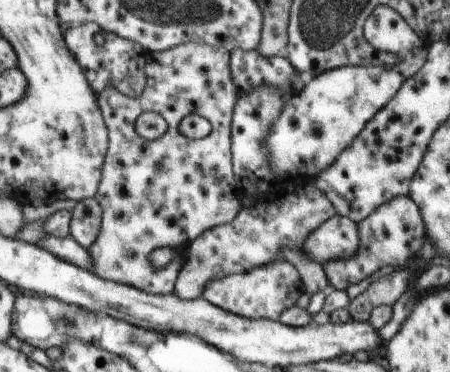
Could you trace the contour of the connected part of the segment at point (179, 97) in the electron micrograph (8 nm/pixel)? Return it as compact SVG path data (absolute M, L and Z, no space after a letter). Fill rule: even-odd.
M198 42L180 44L178 48L170 48L166 52L152 52L146 63L146 76L149 76L149 83L138 98L130 98L112 86L97 95L98 106L108 126L109 141L100 188L94 196L103 209L101 230L96 242L88 248L88 254L94 262L90 272L96 276L140 289L150 295L168 295L176 288L184 256L178 254L178 259L157 267L152 262L152 253L159 247L176 247L184 255L186 248L195 239L211 228L232 222L244 206L232 164L233 112L241 89L233 80L230 50ZM146 112L162 114L162 118L168 122L168 132L153 142L136 134L136 122ZM190 114L200 114L212 125L210 134L200 142L192 142L192 139L178 131L180 120Z

